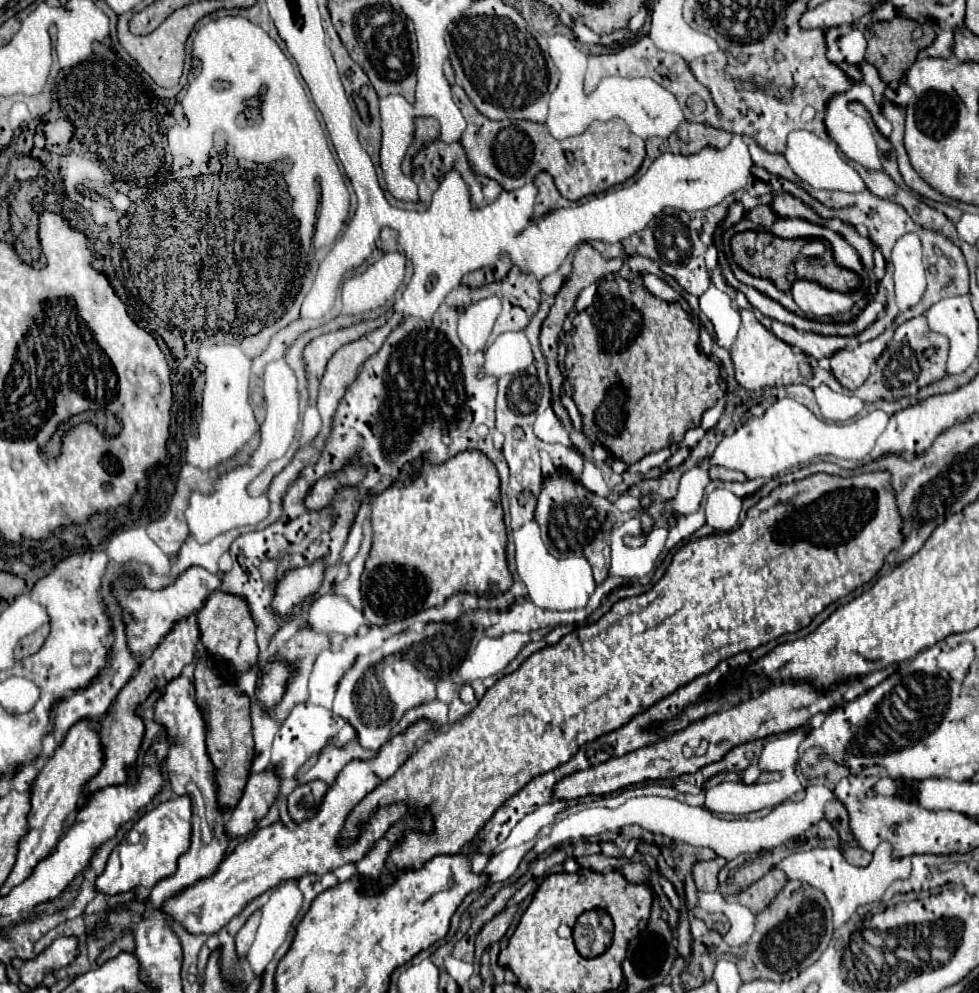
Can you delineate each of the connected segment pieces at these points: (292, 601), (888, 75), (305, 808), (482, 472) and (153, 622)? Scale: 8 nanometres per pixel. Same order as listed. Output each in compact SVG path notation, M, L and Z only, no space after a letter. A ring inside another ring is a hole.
M309 564L309 568L295 568L277 584L277 592L273 596L273 608L279 614L289 614L301 600L313 592L317 592L325 578L323 564Z
M897 16L891 22L877 22L873 26L869 26L869 30L865 32L867 38L867 54L865 54L865 62L873 64L881 76L881 80L889 86L895 86L903 74L909 70L909 66L915 62L919 50L927 48L933 44L935 40L935 26L931 26L927 22L927 34L923 32L923 24L915 22L915 20L907 20L903 16Z
M313 780L307 784L299 784L289 796L287 796L287 808L293 822L305 822L313 818L319 812L319 806L323 802L323 796L327 792L327 784L321 780Z
M461 452L441 466L413 462L411 474L411 484L391 486L377 494L371 504L373 548L361 576L363 612L371 626L385 626L389 622L403 620L411 616L411 606L415 604L417 610L427 610L431 606L441 606L447 598L459 592L499 596L513 584L505 558L507 532L493 462L487 456L481 456L481 452Z
M189 568L187 572L183 572L177 582L171 588L163 588L159 592L147 590L137 586L135 578L123 578L115 584L113 592L117 596L117 600L121 602L121 608L125 610L125 618L127 618L127 636L129 636L129 648L133 650L133 654L141 656L143 660L147 656L153 654L153 650L157 648L157 644L163 640L163 636L173 628L173 624L177 624L179 620L183 620L185 616L199 612L203 608L203 604L207 602L207 598L219 590L221 580L211 574L205 572L203 568Z

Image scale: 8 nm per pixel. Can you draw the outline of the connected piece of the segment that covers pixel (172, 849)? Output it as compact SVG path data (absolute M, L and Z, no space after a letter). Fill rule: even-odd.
M177 796L177 798L161 802L157 808L145 812L135 822L133 830L139 834L139 842L129 844L127 840L123 840L123 842L119 842L115 846L115 850L111 852L111 858L109 858L109 862L105 866L105 872L95 882L97 892L115 896L115 894L123 894L123 892L129 892L129 890L135 890L135 888L141 888L141 886L143 888L153 888L159 880L171 876L177 870L177 858L183 852L187 852L187 848L189 848L189 840L191 840L191 798L189 796Z

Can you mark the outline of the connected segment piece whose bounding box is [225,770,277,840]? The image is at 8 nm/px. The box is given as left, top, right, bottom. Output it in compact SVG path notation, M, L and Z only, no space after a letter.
M267 772L251 774L243 796L233 810L229 822L225 822L225 834L229 840L251 834L259 820L267 814L267 808L277 798L277 776L269 776Z

